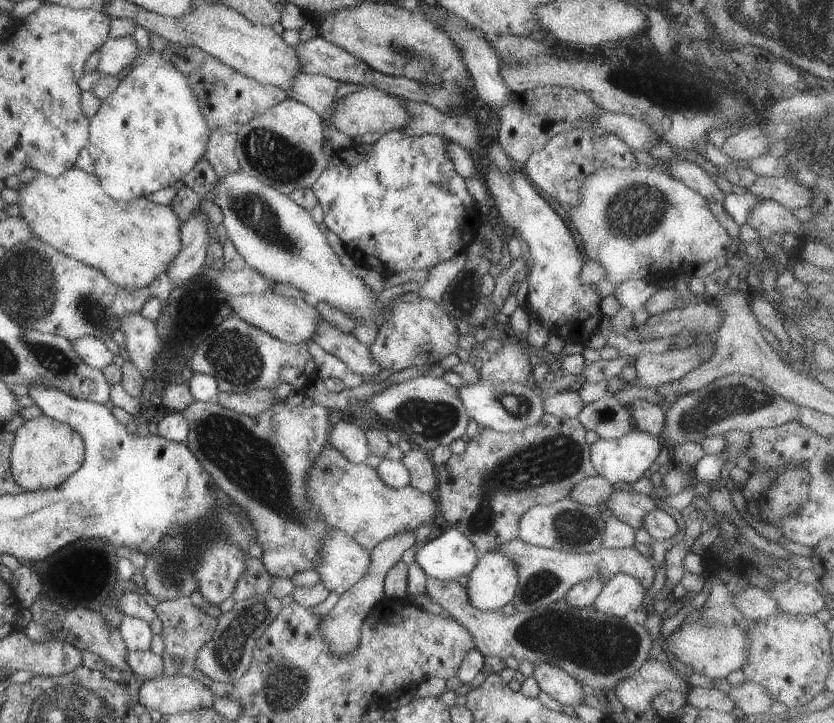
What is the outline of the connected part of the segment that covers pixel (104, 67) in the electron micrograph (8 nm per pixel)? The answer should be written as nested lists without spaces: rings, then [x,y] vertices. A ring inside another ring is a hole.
[[[132,36],[107,39],[99,48],[96,69],[103,75],[122,75],[138,53]]]

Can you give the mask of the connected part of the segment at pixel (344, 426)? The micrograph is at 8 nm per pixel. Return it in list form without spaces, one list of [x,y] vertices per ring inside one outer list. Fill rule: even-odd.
[[[339,420],[327,433],[326,444],[338,450],[349,462],[363,463],[370,454],[364,431],[351,422]]]

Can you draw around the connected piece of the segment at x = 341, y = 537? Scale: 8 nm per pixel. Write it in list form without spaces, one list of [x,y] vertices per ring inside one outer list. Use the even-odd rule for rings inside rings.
[[[331,529],[320,542],[320,561],[313,568],[327,592],[341,594],[367,570],[370,554],[348,534]]]

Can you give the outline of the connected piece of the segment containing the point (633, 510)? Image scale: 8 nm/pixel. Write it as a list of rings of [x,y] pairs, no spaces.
[[[613,491],[604,504],[611,517],[637,529],[641,527],[642,516],[656,507],[654,499],[643,493]]]

